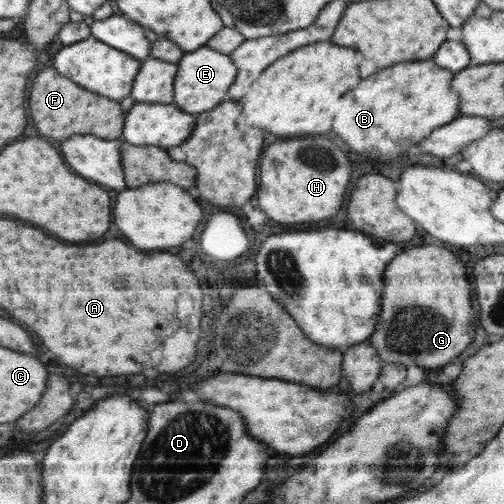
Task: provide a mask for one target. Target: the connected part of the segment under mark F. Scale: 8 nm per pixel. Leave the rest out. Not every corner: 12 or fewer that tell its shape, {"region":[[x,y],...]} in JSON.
{"region":[[54,68],[32,82],[40,134],[121,138],[116,100]]}

